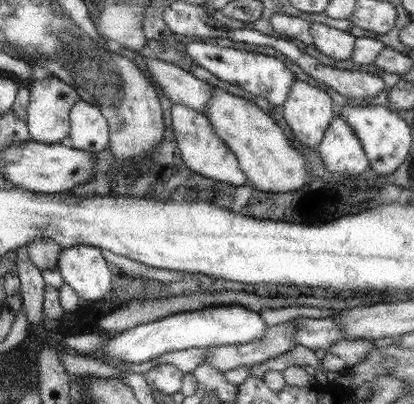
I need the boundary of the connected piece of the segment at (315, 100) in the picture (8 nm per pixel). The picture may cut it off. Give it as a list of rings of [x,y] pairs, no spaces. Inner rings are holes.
[[[296,80],[277,117],[287,123],[300,144],[318,149],[334,119],[332,98],[318,88]]]

